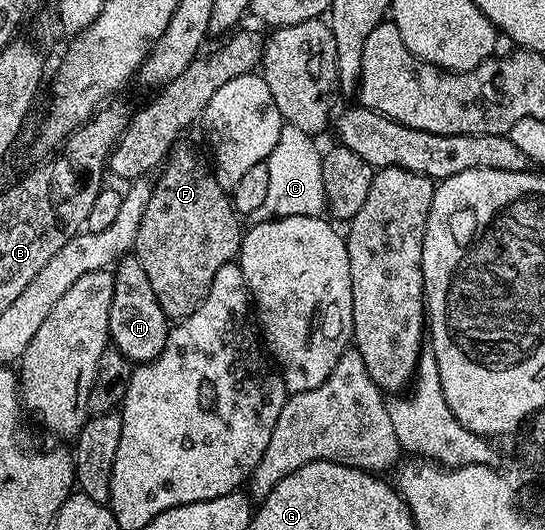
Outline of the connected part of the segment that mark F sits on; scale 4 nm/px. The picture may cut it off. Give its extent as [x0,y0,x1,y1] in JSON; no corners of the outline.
[133,140,244,320]

